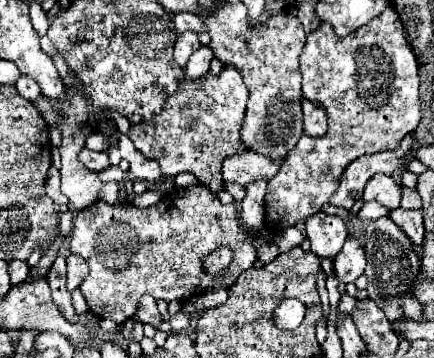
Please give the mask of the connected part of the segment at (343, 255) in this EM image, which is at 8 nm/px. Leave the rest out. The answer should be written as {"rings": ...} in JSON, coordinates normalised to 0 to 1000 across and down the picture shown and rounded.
{"rings":[[[802,662],[770,723],[770,763],[783,785],[816,785],[843,751],[843,712],[825,668]]]}

